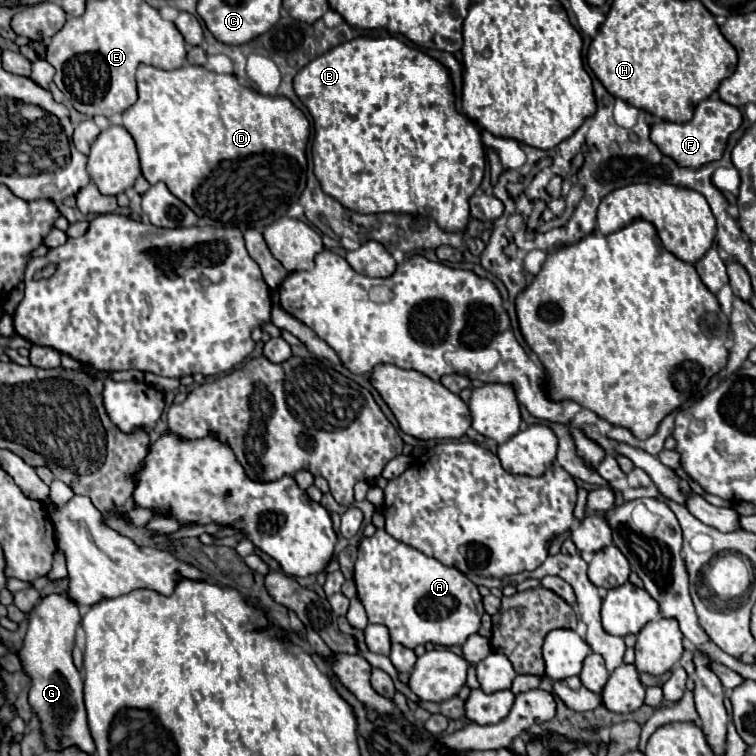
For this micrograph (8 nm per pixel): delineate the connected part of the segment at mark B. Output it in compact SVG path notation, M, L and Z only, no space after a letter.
M358 36L350 42L344 42L322 56L314 58L308 62L296 76L294 76L294 92L302 100L302 104L308 108L310 116L314 118L314 142L312 142L312 160L314 160L314 174L316 180L320 182L322 190L338 200L344 208L352 212L362 212L362 214L378 214L378 212L394 212L394 214L422 214L430 216L436 220L436 224L444 232L464 232L470 220L470 210L468 210L468 200L474 194L474 190L480 186L482 176L484 176L484 146L480 140L480 130L478 126L462 116L456 106L454 106L454 94L452 94L452 84L448 70L430 58L428 54L410 48L408 44L400 42L394 36L388 38L366 38Z

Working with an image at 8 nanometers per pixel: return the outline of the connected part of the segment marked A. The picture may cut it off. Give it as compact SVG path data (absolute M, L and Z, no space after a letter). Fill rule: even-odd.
M376 530L372 538L364 538L358 546L358 558L354 566L354 582L358 598L366 608L370 624L384 624L390 632L390 640L406 648L416 648L418 644L438 644L438 646L460 646L470 634L480 628L480 618L484 614L482 596L474 582L470 582L456 568L444 566L442 562L394 540L384 530Z

